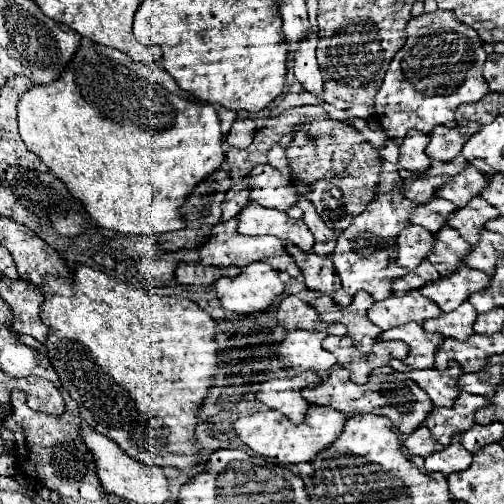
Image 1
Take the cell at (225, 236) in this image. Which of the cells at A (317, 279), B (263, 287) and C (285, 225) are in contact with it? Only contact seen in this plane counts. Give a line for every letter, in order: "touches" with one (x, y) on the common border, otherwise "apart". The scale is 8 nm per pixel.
A: touches (293, 259)
B: touches (263, 262)
C: touches (264, 235)

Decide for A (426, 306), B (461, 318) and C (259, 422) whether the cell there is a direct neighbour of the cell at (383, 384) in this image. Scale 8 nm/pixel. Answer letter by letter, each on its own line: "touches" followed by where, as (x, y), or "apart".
A: apart
B: apart
C: touches (331, 406)

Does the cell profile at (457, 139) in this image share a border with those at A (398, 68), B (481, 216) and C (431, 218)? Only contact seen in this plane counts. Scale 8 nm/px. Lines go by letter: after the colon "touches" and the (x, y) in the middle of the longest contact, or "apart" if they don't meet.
A: touches (442, 124)
B: apart
C: apart

